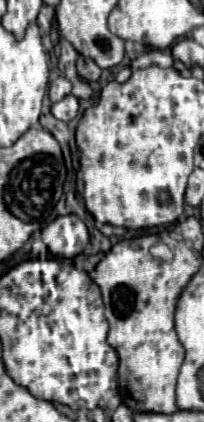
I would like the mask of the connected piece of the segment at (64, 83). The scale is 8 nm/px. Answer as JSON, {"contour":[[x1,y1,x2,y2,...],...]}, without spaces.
{"contour":[[58,76,58,78,52,80,48,96,50,96,52,102,58,102,58,100,62,100,64,96,68,96,70,92,72,92,72,82,70,82,66,76]]}

